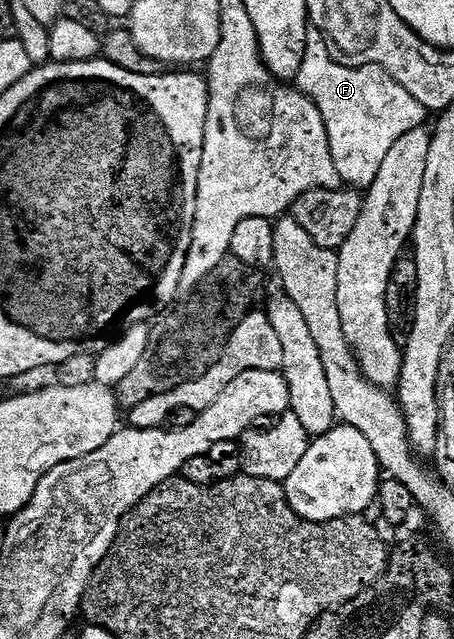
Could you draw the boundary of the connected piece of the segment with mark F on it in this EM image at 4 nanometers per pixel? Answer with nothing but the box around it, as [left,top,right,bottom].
[298,28,426,188]

